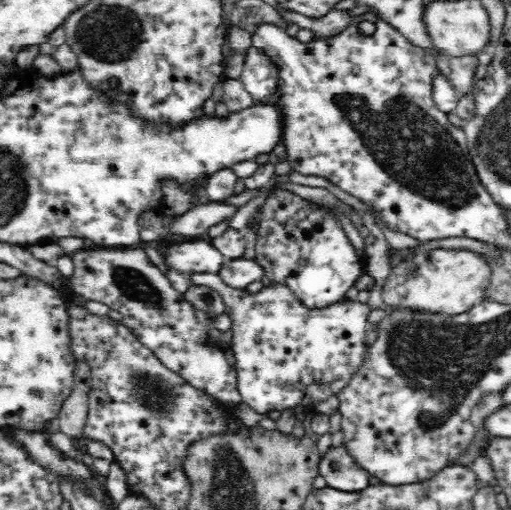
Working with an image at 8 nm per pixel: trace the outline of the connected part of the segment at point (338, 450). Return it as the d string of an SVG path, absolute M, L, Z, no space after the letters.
M347 443L331 445L319 454L317 472L325 479L327 487L348 492L369 487L372 476Z

